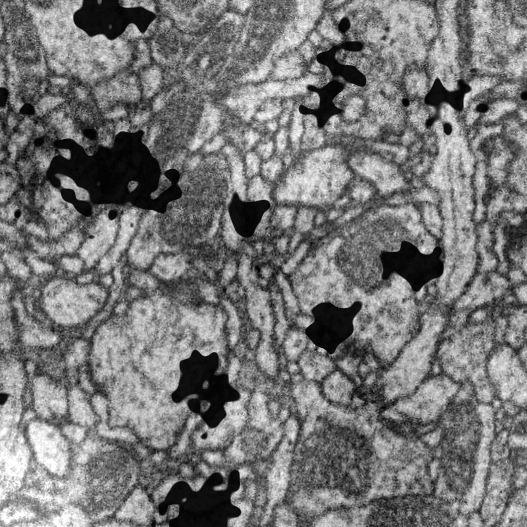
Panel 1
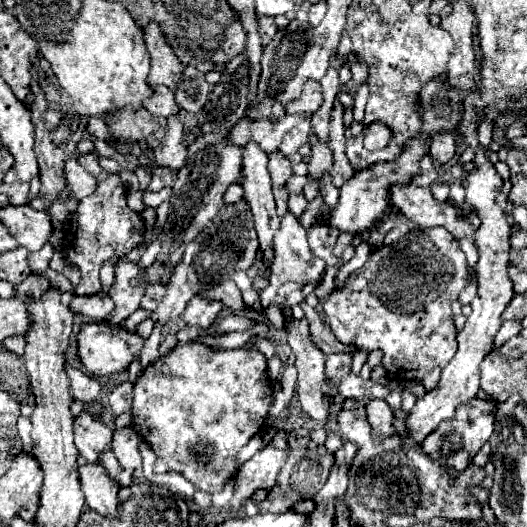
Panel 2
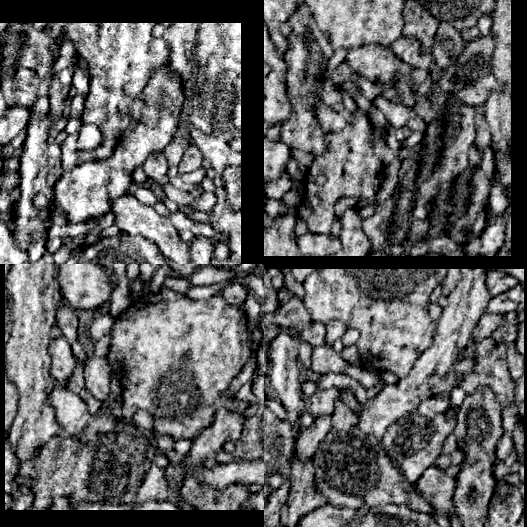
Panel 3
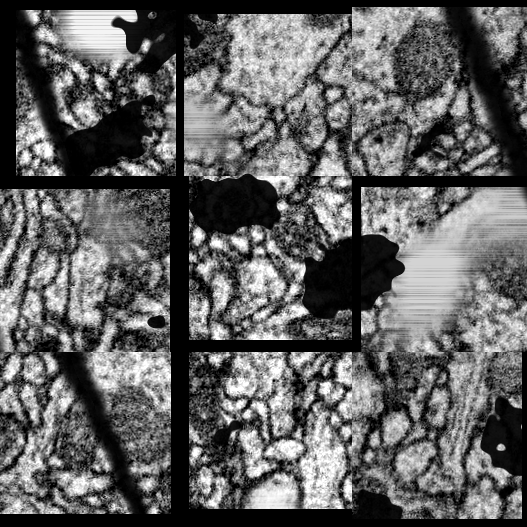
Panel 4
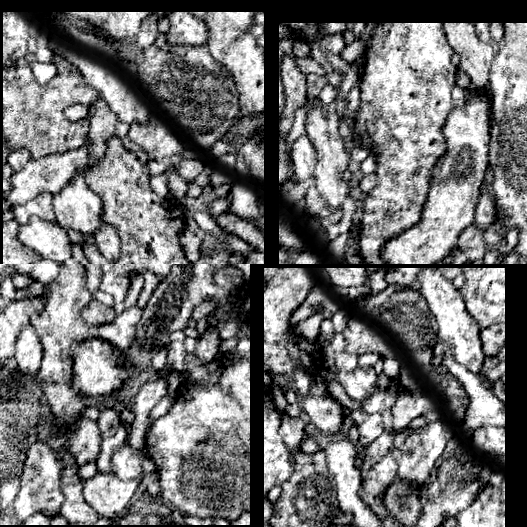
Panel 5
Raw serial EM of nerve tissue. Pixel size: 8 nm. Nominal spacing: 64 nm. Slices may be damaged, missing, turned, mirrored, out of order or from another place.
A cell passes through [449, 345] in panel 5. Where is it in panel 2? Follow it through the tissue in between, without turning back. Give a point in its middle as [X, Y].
[416, 202]

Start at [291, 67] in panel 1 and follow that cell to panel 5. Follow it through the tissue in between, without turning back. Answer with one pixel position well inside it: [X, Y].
[304, 155]

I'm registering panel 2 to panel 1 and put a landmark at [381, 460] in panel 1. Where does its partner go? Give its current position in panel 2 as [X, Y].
[432, 484]

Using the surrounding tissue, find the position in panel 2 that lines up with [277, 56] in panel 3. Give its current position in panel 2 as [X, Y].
[25, 122]

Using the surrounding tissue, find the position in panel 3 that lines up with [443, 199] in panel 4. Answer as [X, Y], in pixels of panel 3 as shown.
[188, 229]

